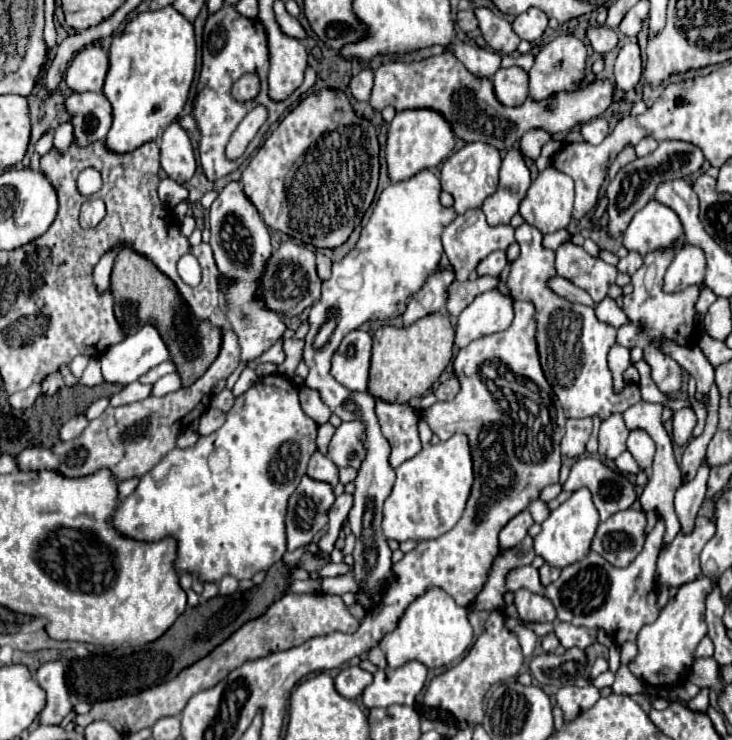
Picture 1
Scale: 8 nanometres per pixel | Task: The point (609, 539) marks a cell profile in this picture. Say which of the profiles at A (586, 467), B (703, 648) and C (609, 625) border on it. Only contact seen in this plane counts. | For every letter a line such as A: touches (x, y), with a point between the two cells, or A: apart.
A: touches (616, 513)
B: apart
C: touches (617, 566)

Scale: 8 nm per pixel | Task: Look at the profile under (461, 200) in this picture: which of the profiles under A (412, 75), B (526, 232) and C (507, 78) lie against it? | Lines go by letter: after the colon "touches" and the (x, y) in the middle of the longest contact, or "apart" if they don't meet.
A: touches (486, 143)
B: apart
C: apart

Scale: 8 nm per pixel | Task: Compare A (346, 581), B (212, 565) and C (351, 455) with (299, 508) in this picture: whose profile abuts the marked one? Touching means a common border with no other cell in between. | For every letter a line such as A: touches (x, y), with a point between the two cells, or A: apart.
A: apart
B: touches (295, 488)
C: apart

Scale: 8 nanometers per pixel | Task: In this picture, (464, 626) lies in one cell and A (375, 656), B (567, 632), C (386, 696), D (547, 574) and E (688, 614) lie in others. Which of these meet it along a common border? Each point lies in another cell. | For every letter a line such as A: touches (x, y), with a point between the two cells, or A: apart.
A: touches (385, 655)
B: apart
C: touches (417, 661)
D: apart
E: apart

